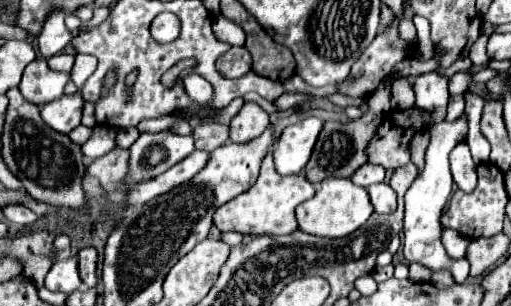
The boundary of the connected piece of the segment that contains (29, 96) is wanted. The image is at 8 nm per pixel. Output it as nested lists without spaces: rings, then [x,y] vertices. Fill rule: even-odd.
[[[36,58],[26,66],[18,88],[26,100],[42,106],[52,100],[58,100],[64,94],[64,86],[68,80],[68,74],[50,70],[46,58]]]

